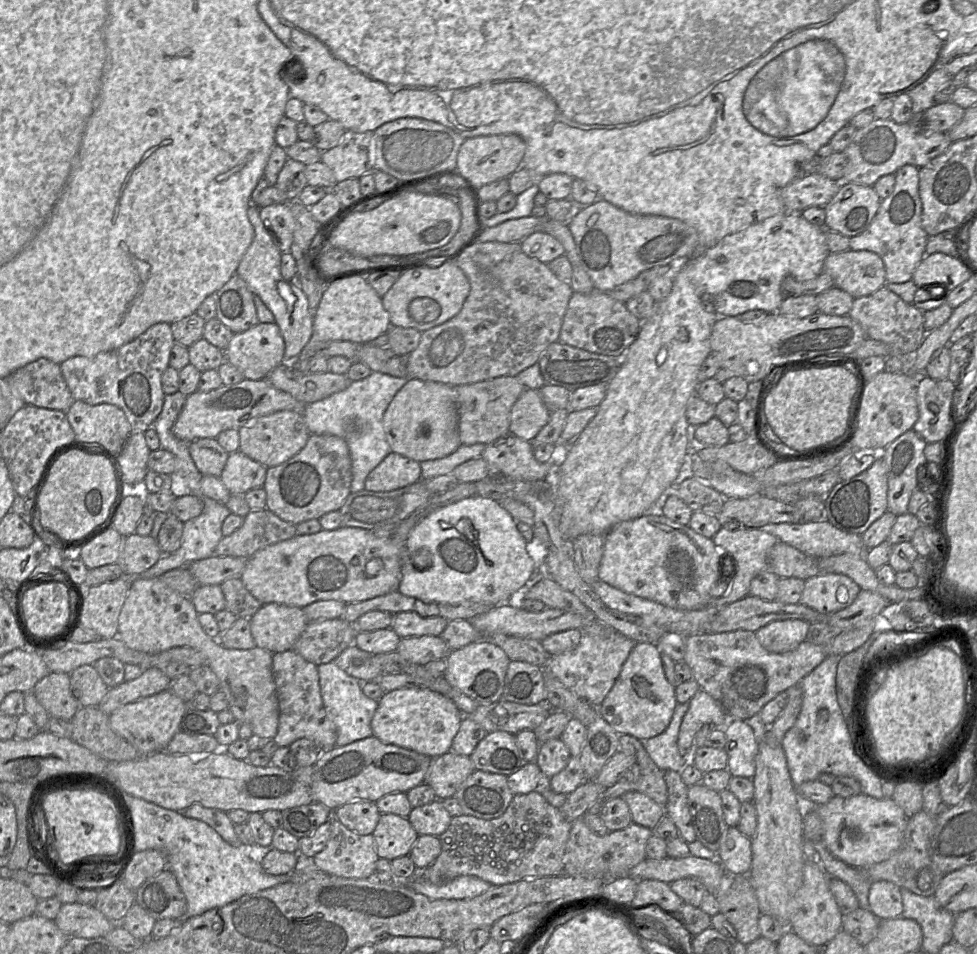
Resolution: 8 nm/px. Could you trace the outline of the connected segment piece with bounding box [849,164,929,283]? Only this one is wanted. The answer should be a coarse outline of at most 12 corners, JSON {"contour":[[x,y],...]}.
{"contour":[[919,168],[895,172],[851,250],[875,252],[886,283],[904,283],[926,255]]}

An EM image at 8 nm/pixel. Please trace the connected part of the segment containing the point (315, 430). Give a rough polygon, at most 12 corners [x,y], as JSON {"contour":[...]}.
{"contour":[[372,372],[304,405],[347,443],[351,493],[391,452],[383,417],[408,378]]}

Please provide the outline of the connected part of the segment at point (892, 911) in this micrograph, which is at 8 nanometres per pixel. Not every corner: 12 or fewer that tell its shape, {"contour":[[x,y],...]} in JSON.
{"contour":[[873,882],[868,908],[880,919],[900,917],[901,888]]}

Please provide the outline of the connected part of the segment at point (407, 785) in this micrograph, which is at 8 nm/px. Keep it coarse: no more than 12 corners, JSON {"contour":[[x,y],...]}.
{"contour":[[375,736],[324,751],[313,802],[333,812],[425,781],[432,757]]}

